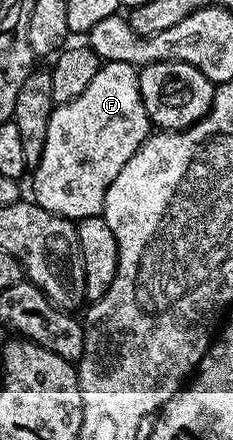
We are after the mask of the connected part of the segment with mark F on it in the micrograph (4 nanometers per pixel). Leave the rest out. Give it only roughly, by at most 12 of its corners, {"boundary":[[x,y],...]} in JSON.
{"boundary":[[139,68],[51,111],[34,203],[91,204],[152,135]]}

